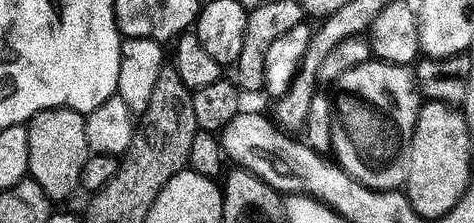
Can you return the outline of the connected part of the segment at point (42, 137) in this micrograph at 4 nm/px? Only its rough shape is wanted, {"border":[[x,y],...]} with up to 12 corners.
{"border":[[39,112],[28,175],[53,202],[81,187],[87,115]]}

